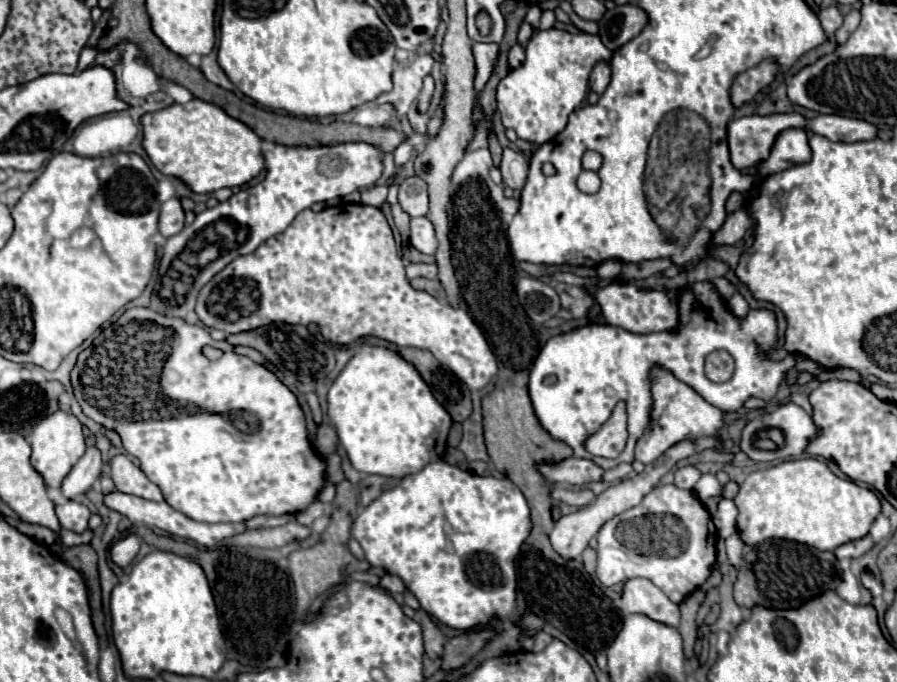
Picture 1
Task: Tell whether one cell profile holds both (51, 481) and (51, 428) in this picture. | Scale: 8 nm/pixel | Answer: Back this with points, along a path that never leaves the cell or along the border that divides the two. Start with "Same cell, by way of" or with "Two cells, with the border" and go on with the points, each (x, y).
Same cell, by way of (58, 443)

